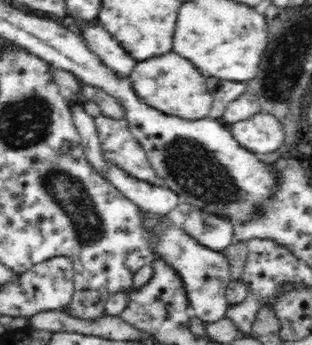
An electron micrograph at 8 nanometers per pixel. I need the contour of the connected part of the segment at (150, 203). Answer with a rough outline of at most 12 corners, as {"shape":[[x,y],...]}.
{"shape":[[110,163],[110,181],[139,209],[168,214],[176,191],[128,176]]}

